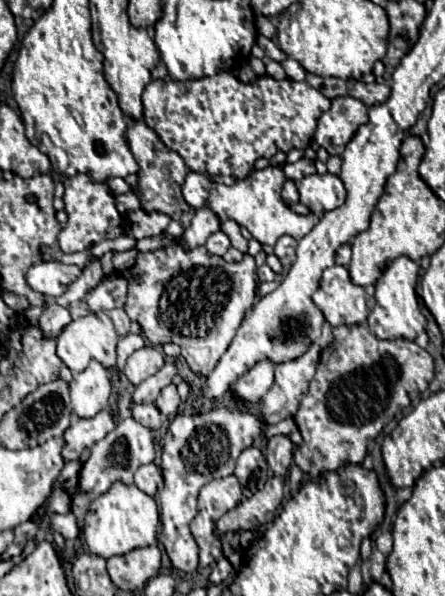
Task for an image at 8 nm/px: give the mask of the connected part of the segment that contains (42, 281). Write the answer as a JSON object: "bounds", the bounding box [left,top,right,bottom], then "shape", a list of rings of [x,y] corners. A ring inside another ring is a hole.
{"bounds":[26,262,82,298],"shape":[[[42,262],[30,268],[30,276],[26,276],[26,280],[36,292],[58,298],[74,280],[80,278],[80,274],[82,270],[78,266],[68,266],[62,262]]]}

